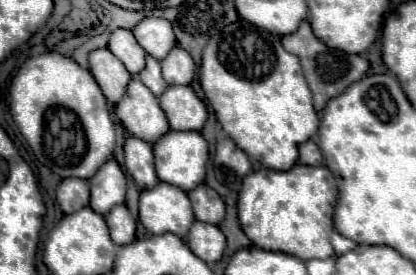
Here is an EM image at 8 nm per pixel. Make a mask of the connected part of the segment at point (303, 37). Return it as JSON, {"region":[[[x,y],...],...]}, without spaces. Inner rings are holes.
{"region":[[[306,20],[300,24],[300,28],[294,34],[282,38],[282,46],[288,52],[292,52],[292,54],[296,54],[300,58],[300,64],[302,64],[302,70],[304,70],[304,78],[306,78],[310,90],[312,90],[312,96],[314,96],[316,112],[322,112],[322,108],[326,106],[326,102],[330,98],[334,98],[340,92],[344,92],[354,80],[360,80],[370,68],[370,64],[368,64],[368,60],[364,56],[346,54],[342,50],[336,50],[336,48],[330,48],[330,46],[322,44],[312,34],[312,28],[310,28],[310,24]]]}

